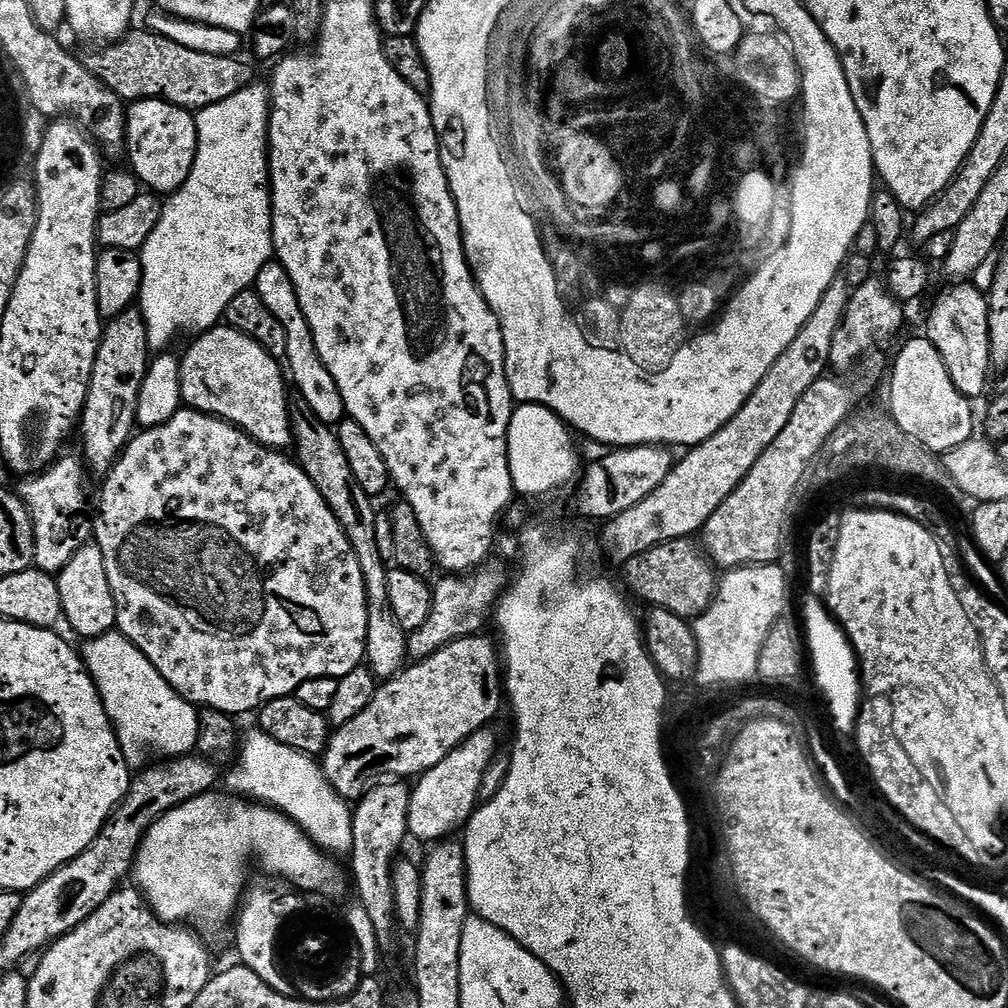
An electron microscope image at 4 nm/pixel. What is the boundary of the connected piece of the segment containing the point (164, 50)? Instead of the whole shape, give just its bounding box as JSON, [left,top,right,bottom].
[82,30,254,114]

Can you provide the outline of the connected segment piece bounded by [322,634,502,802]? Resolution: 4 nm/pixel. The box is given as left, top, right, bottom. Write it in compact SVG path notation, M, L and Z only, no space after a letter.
M477 634L475 636L463 636L460 640L450 642L446 646L442 646L434 654L427 656L425 660L417 660L411 666L405 667L399 674L385 679L383 683L377 687L374 698L370 702L370 706L366 706L366 710L362 710L362 714L358 714L358 718L354 718L350 722L339 725L331 733L328 746L322 753L322 769L325 778L329 780L330 786L334 788L339 796L343 796L349 802L355 802L360 797L368 793L369 787L378 785L385 778L406 778L402 776L419 777L425 772L429 772L434 766L438 766L438 762L442 762L442 758L446 758L446 754L450 754L462 742L466 742L466 738L470 738L470 734L474 734L479 728L487 727L493 722L496 711L500 708L500 700L502 704L502 656L498 651L498 644L488 637L488 634Z

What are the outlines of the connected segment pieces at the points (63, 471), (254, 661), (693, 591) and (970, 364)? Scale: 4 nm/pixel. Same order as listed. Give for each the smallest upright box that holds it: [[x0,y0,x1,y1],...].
[[18,455,88,574],[94,406,368,718],[623,538,718,618],[927,282,994,398]]

